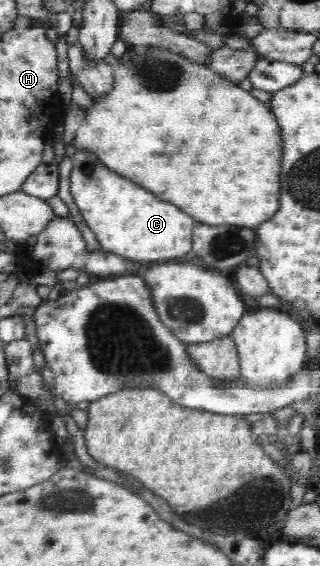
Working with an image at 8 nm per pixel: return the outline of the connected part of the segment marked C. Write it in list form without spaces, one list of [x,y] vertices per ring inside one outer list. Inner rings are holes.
[[[77,150],[72,158],[69,180],[71,196],[83,216],[83,220],[99,241],[101,253],[119,255],[121,258],[139,260],[139,262],[141,260],[155,262],[155,260],[181,258],[187,252],[191,252],[193,228],[197,226],[197,222],[189,214],[181,212],[177,206],[157,200],[151,192],[147,192],[147,190],[139,188],[137,184],[129,182],[127,178],[111,172],[110,168],[101,164],[93,152]]]

